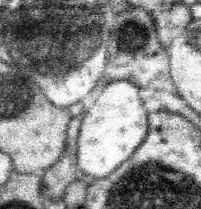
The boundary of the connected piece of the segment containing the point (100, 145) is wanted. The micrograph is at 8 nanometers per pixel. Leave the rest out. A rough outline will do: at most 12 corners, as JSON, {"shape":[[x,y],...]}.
{"shape":[[131,80],[85,110],[77,169],[107,177],[149,133]]}

